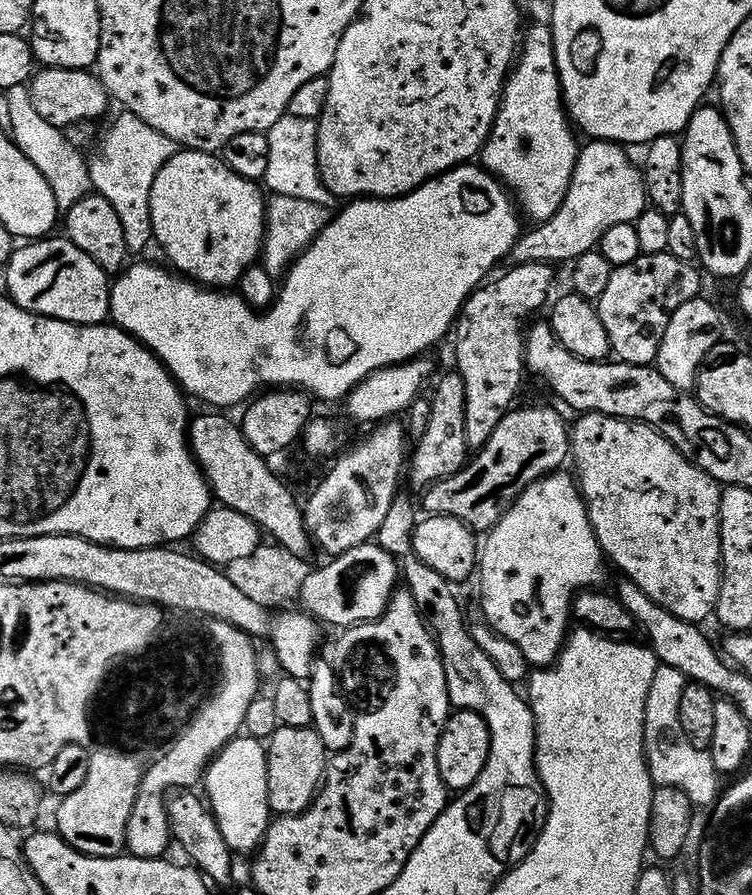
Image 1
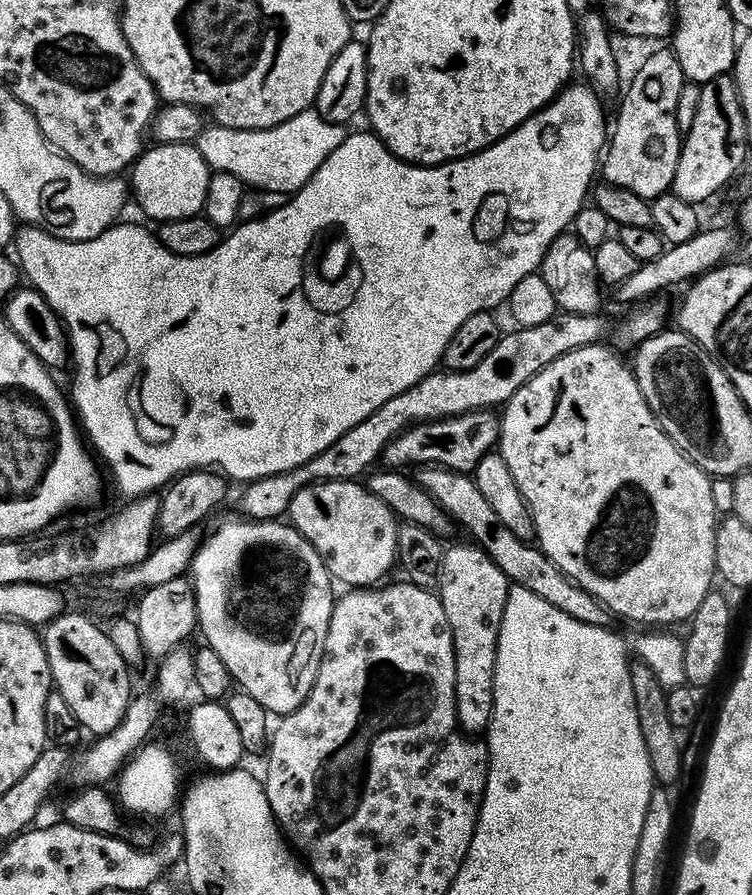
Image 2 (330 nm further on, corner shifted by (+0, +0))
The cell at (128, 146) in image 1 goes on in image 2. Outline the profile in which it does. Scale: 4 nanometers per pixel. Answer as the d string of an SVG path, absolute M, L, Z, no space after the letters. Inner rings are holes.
M314 110L306 112L299 112L294 114L294 118L290 118L286 122L281 124L275 124L269 128L227 128L221 124L212 122L209 123L203 130L198 133L195 138L194 146L202 154L202 158L207 162L209 169L212 172L225 172L226 174L234 174L234 178L238 178L244 183L249 189L259 190L262 192L282 192L285 194L291 194L298 191L303 184L314 174L314 170L318 170L318 166L322 166L322 162L326 158L330 158L330 154L334 154L334 150L338 150L338 146L342 146L346 135L346 128L343 124L335 124L334 122L326 122L322 117L319 116Z

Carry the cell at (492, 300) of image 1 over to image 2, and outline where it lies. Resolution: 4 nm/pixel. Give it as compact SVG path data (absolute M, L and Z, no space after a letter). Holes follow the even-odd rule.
M664 46L650 53L637 66L632 81L629 84L627 81L619 97L620 113L616 116L616 125L611 125L610 143L602 156L602 176L604 172L607 183L622 186L649 202L671 189L682 143L676 107L685 82L682 66L678 66L671 47Z

